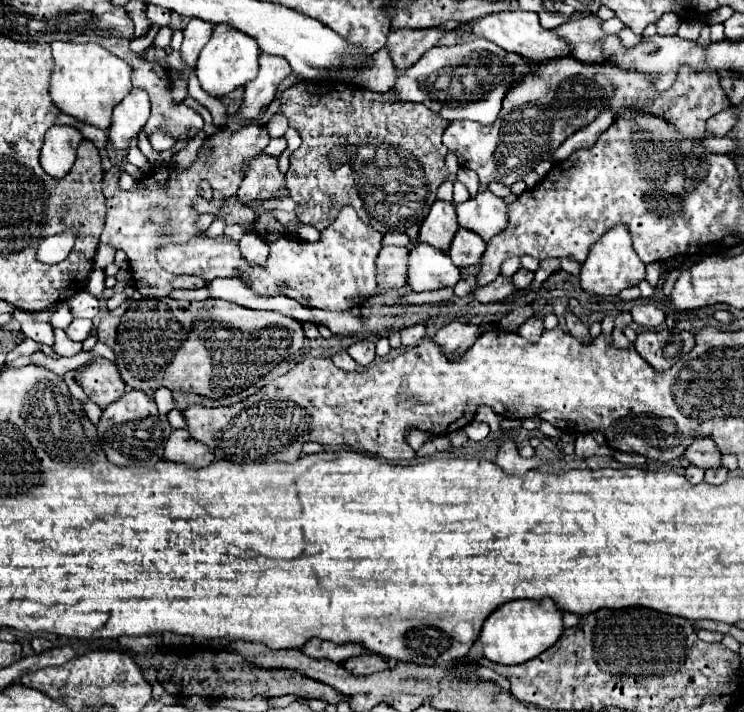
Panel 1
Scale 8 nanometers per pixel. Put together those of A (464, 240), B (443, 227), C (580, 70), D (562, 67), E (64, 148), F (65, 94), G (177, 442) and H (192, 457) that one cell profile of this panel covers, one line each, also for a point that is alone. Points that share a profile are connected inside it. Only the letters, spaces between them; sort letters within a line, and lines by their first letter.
A
B
C D
E
F
G H

